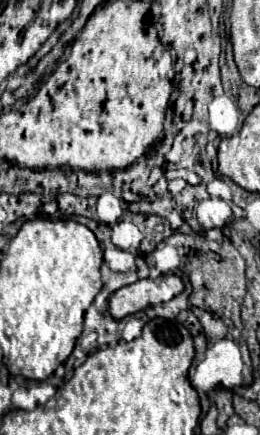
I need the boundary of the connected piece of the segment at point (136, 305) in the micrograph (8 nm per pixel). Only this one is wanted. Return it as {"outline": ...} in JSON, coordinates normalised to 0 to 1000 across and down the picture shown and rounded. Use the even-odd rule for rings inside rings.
{"outline":[[[623,632],[615,641],[531,641],[523,651],[500,651],[415,687],[415,710],[438,733],[477,733],[485,724],[508,724],[523,715],[546,715],[562,706],[592,706],[615,697],[654,692],[685,674],[700,674],[708,651],[685,632]]]}

